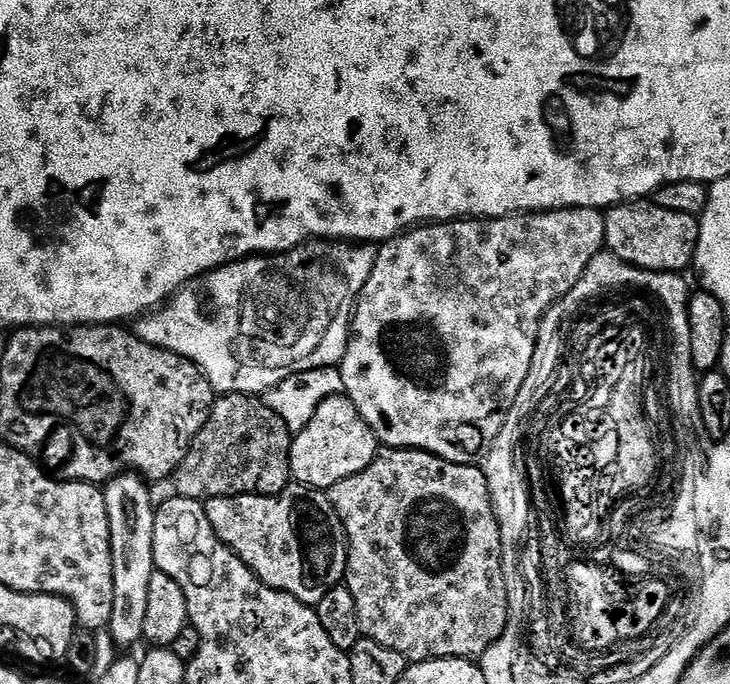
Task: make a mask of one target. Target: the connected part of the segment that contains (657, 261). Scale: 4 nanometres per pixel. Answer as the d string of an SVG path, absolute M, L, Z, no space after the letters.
M629 202L618 204L604 212L604 243L607 251L612 252L625 264L631 264L644 271L683 273L683 268L693 263L696 258L699 219L690 214L678 214L674 210L662 210L655 202Z

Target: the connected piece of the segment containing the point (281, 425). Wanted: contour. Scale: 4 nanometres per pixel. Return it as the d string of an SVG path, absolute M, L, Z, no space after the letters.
M237 392L224 394L217 399L208 415L206 426L194 438L186 458L175 470L174 477L178 486L178 496L191 500L207 502L223 496L277 496L284 491L292 480L290 470L290 450L293 433L288 423L269 408L263 399L254 396L243 396Z

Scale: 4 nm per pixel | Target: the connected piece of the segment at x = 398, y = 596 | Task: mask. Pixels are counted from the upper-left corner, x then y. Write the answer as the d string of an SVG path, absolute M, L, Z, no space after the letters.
M407 448L384 450L377 455L374 462L370 462L370 466L366 466L366 470L362 470L362 474L354 474L350 478L338 482L333 488L327 489L327 494L328 501L334 506L338 518L344 524L344 532L348 535L348 571L346 573L346 585L350 594L353 595L354 604L357 606L357 618L360 623L360 631L367 639L378 642L382 646L390 646L390 650L398 650L398 654L402 654L410 662L419 662L421 660L472 660L473 658L481 657L486 650L490 650L490 648L498 642L500 636L503 635L507 628L507 588L506 579L503 577L502 534L500 533L500 526L496 521L496 511L492 505L492 495L490 494L488 483L484 477L483 467L475 464L455 464L429 452L417 452Z

